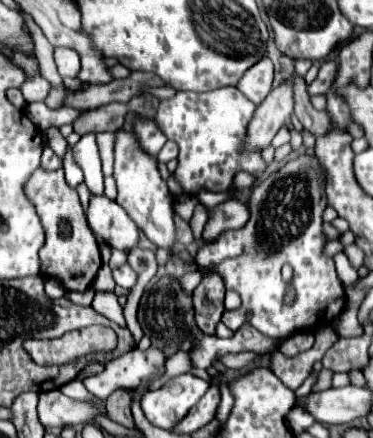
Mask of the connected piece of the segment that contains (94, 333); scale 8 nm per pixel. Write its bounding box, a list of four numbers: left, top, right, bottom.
[24,326,116,366]

